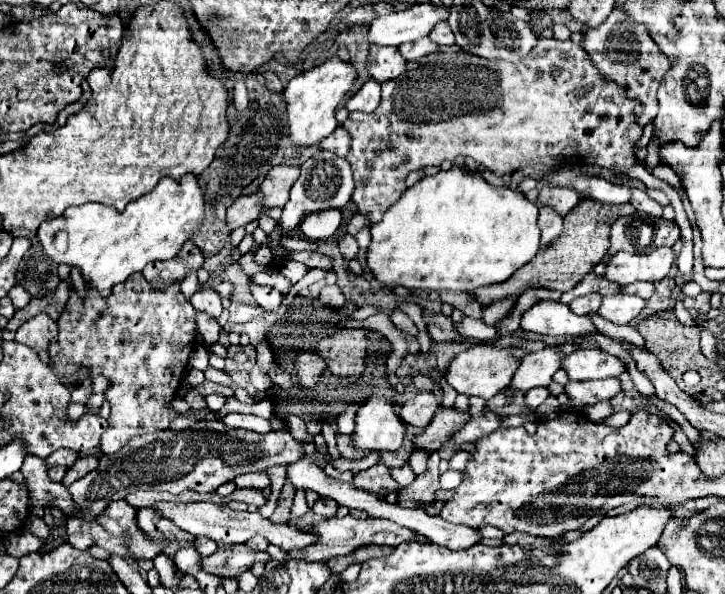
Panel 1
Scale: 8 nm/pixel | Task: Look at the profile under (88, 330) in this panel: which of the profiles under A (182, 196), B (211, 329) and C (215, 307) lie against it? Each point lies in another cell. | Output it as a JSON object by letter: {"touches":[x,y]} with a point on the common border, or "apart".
{"A":{"touches":[98,292]},"B":{"touches":[195,319]},"C":{"touches":[192,305]}}

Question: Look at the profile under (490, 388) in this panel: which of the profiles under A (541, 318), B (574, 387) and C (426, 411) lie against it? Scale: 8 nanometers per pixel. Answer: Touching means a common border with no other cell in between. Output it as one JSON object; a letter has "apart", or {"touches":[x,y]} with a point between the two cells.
{"A":"apart","B":"apart","C":"apart"}

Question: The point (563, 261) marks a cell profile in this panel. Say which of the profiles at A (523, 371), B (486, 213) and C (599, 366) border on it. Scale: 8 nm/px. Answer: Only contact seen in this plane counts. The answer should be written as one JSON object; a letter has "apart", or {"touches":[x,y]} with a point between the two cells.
{"A":"apart","B":{"touches":[511,275]},"C":"apart"}

